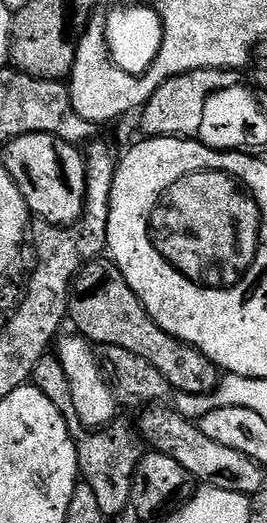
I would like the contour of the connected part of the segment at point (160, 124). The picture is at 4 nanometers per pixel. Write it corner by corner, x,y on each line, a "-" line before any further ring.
191,70
174,76
158,87
154,96
150,96
144,103
139,115
140,126
145,130
143,133
154,138
195,139
199,125
202,124
203,113
206,112
207,98
216,90
228,89
237,85
237,82
237,75
230,70

